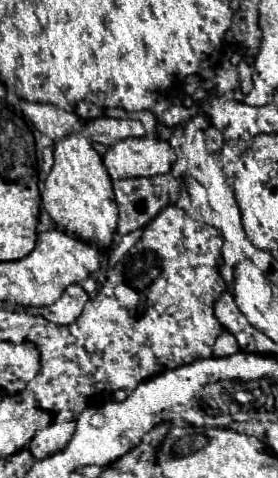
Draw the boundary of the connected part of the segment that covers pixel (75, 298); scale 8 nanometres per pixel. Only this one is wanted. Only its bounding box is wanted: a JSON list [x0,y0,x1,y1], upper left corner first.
[36,284,88,324]

